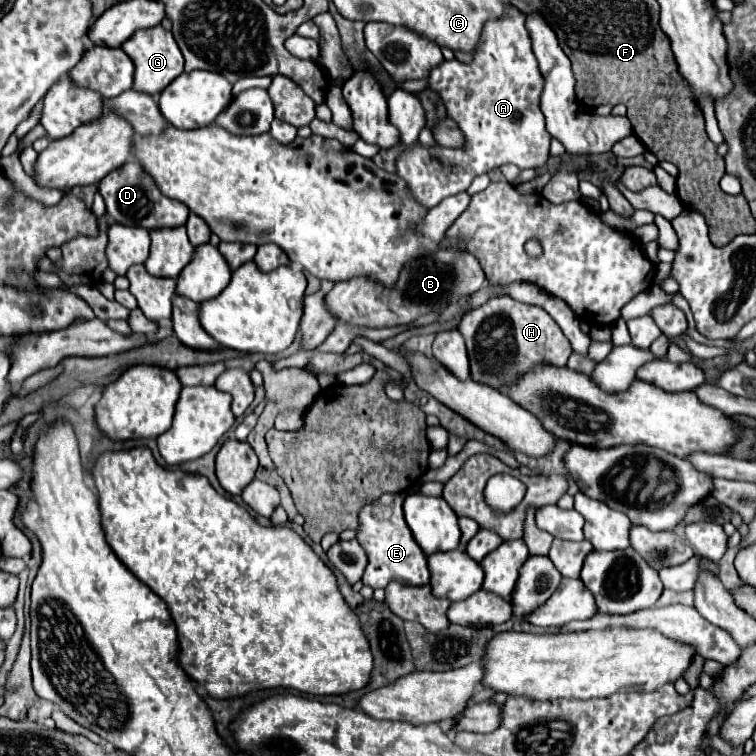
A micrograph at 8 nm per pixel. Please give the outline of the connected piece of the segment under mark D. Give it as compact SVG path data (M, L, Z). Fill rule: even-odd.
M128 161L126 165L108 173L100 181L98 191L100 191L100 195L106 203L106 213L112 217L112 221L122 223L122 225L138 225L138 227L152 231L152 229L158 229L158 227L184 225L188 215L190 215L188 205L162 195L158 185L154 183L154 179L142 169L142 165L138 161Z

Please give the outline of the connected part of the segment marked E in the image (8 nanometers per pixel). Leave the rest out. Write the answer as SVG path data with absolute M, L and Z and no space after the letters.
M402 493L382 495L360 511L360 527L358 527L358 543L368 555L368 565L362 575L362 583L376 587L386 587L390 581L406 583L406 585L428 585L430 573L426 565L426 555L418 547L412 537L410 527L404 521L402 513Z

